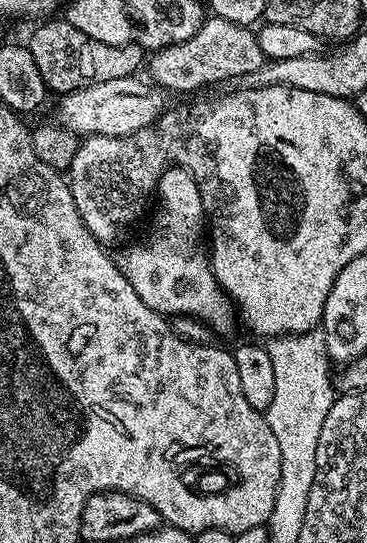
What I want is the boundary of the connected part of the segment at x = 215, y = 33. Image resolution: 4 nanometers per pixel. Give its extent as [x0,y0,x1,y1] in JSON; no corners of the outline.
[148,16,267,94]

